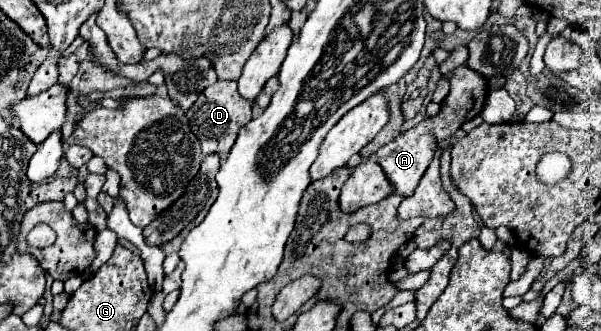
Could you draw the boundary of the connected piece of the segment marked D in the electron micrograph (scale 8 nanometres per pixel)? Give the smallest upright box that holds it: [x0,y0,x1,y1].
[186,81,252,155]

